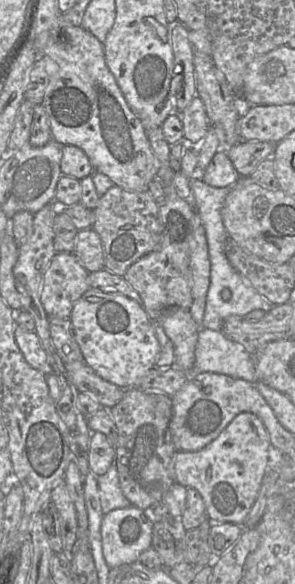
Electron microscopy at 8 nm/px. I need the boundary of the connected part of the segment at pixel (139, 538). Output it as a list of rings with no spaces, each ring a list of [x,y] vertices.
[[[130,505],[103,515],[101,544],[109,568],[136,562],[143,551],[152,547],[150,511]]]

